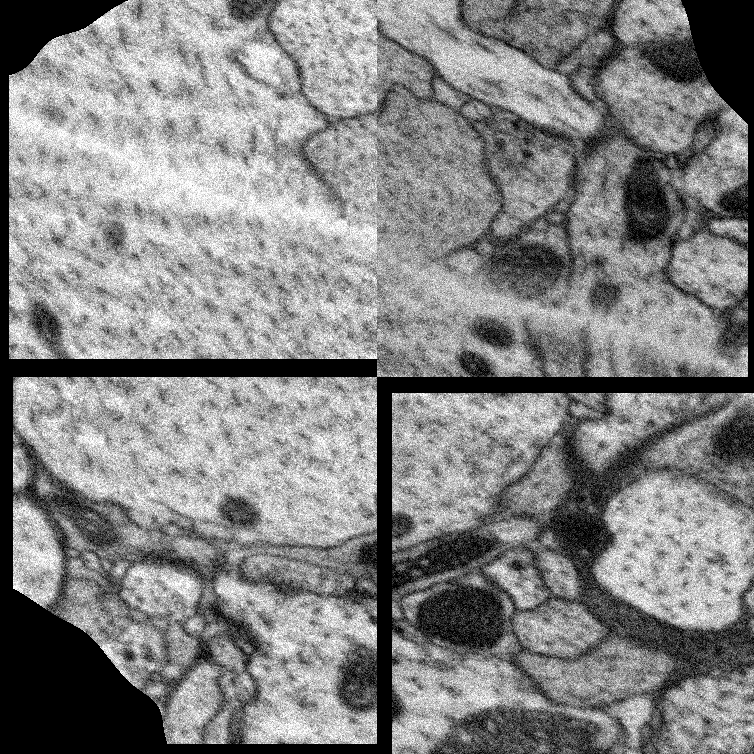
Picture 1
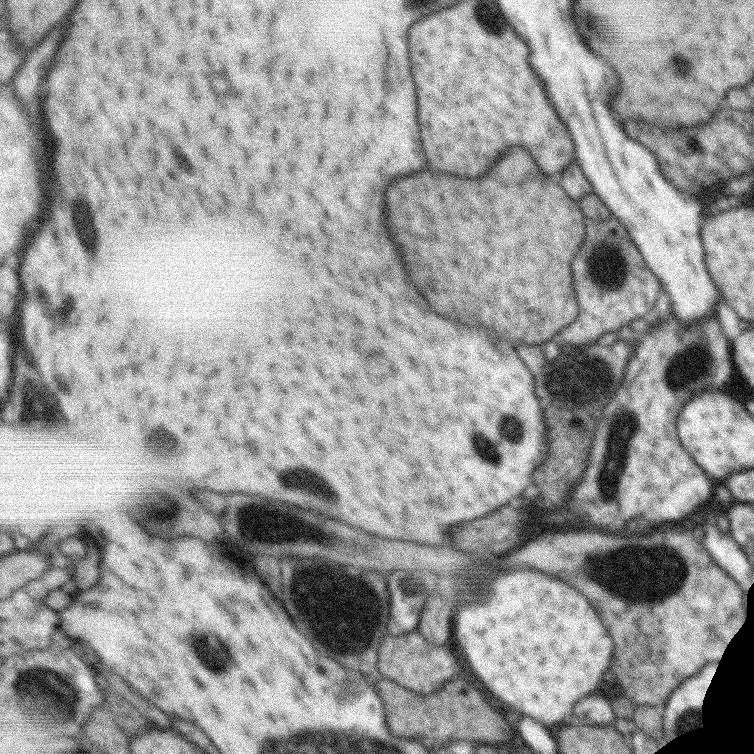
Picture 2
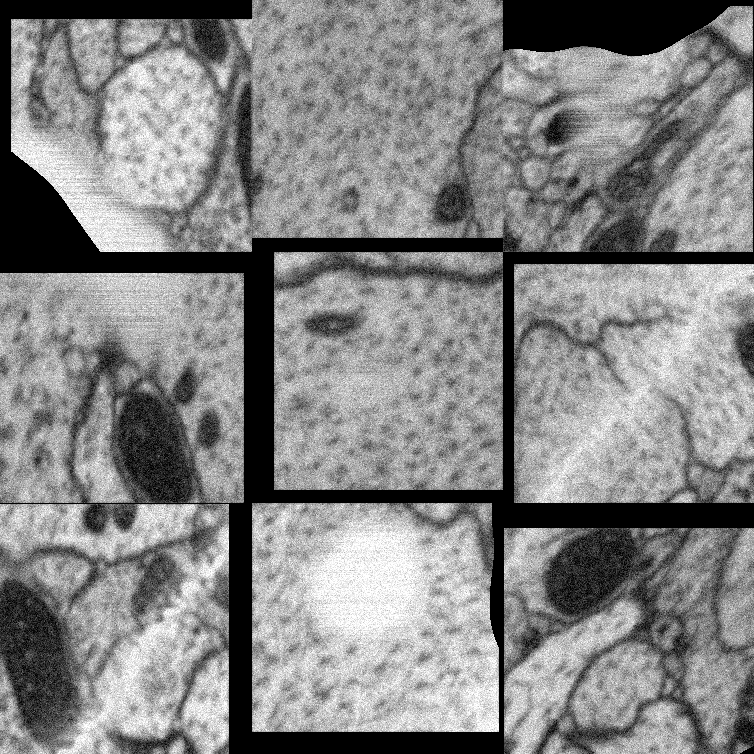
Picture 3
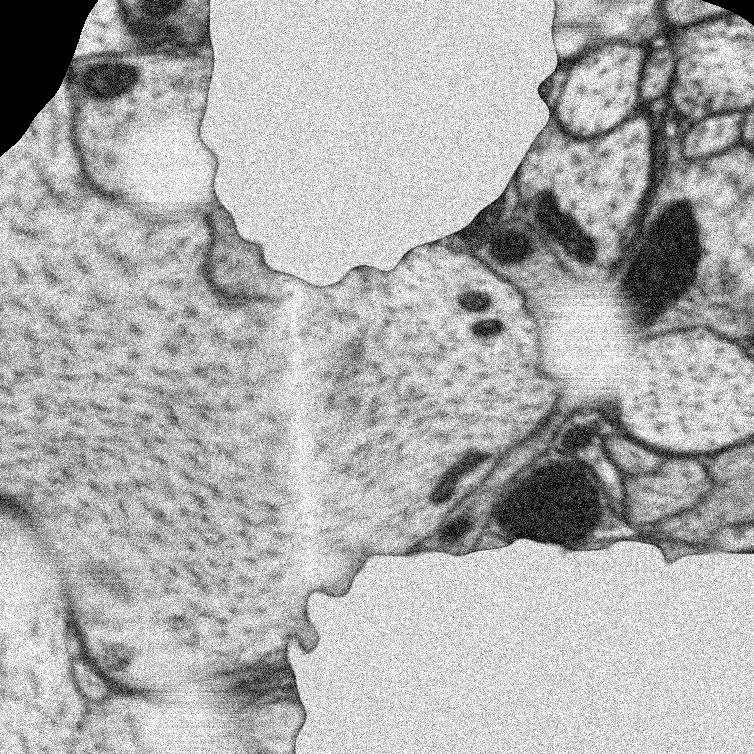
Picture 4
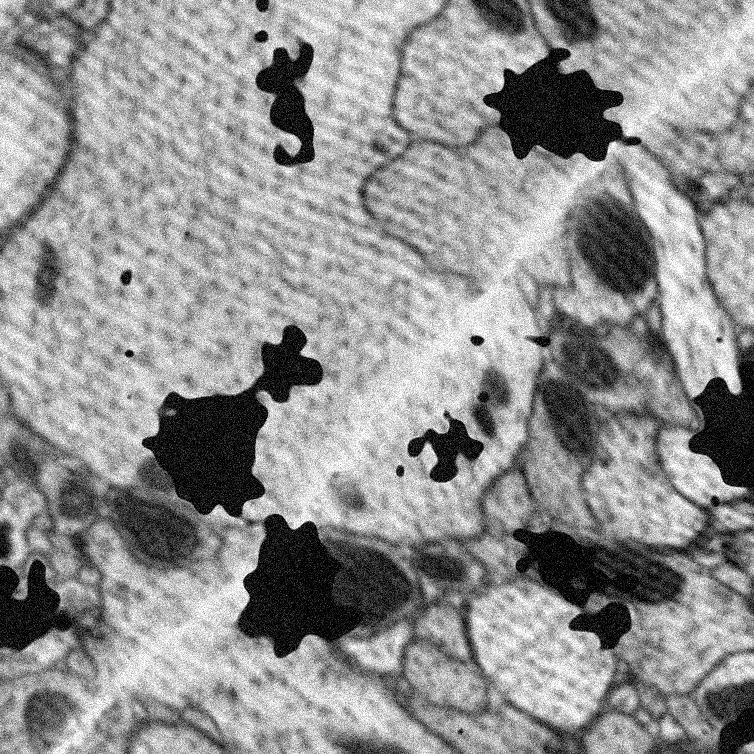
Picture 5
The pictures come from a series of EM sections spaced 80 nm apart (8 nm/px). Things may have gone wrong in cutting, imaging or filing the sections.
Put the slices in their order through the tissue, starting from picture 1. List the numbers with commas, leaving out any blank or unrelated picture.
1, 2, 4, 5, 3

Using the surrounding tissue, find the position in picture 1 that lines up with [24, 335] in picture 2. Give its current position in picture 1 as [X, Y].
[52, 479]

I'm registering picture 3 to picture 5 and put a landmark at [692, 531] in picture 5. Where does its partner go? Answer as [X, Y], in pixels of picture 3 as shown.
[143, 733]

